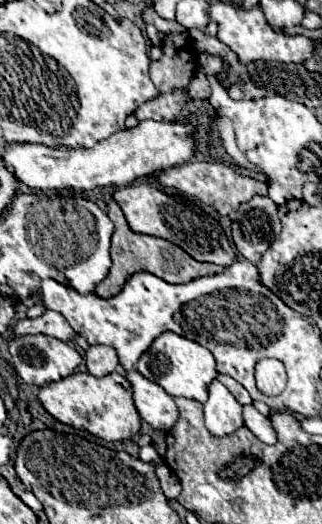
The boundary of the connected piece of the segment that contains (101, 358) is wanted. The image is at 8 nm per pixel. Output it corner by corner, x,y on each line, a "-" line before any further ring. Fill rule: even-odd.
91,346
85,354
85,364
93,376
107,376
119,368
117,350
109,346

